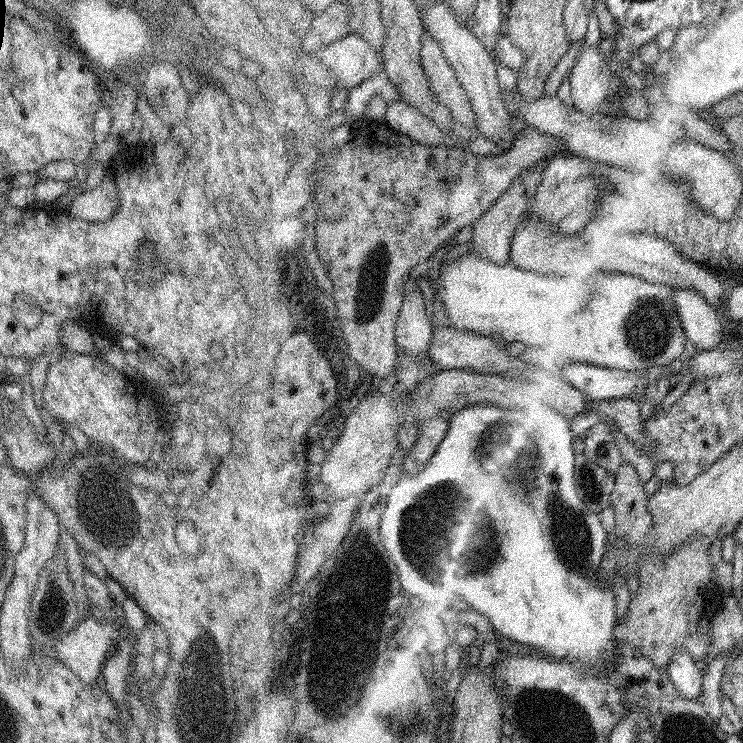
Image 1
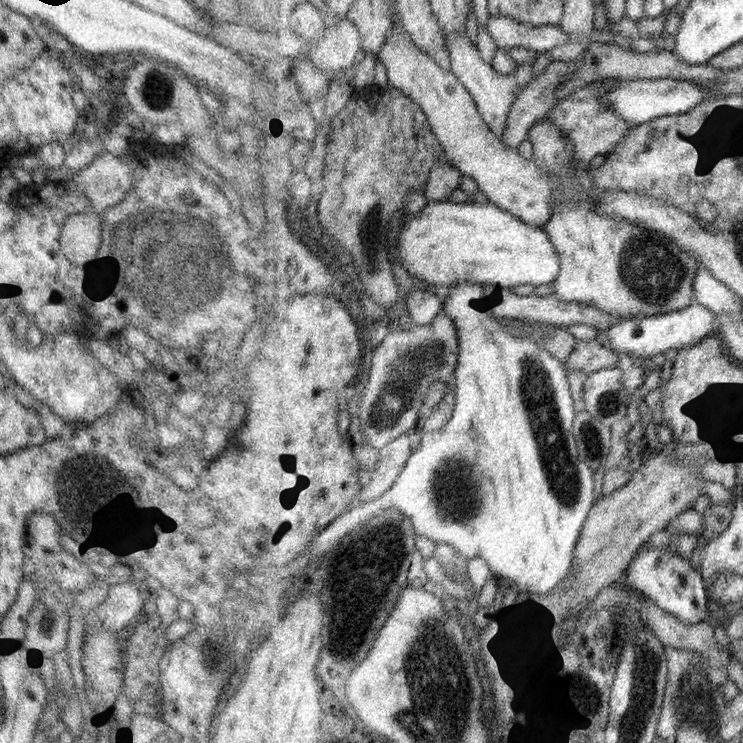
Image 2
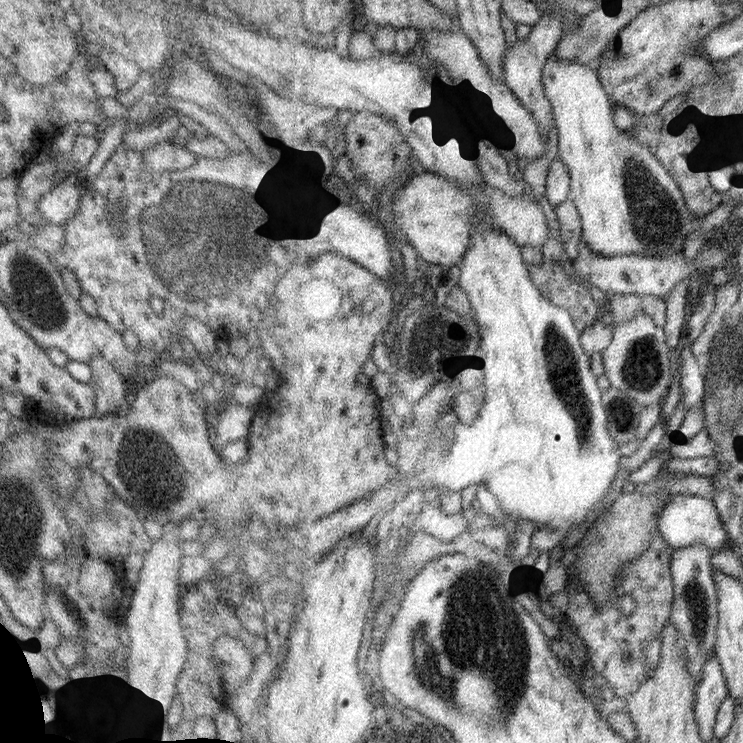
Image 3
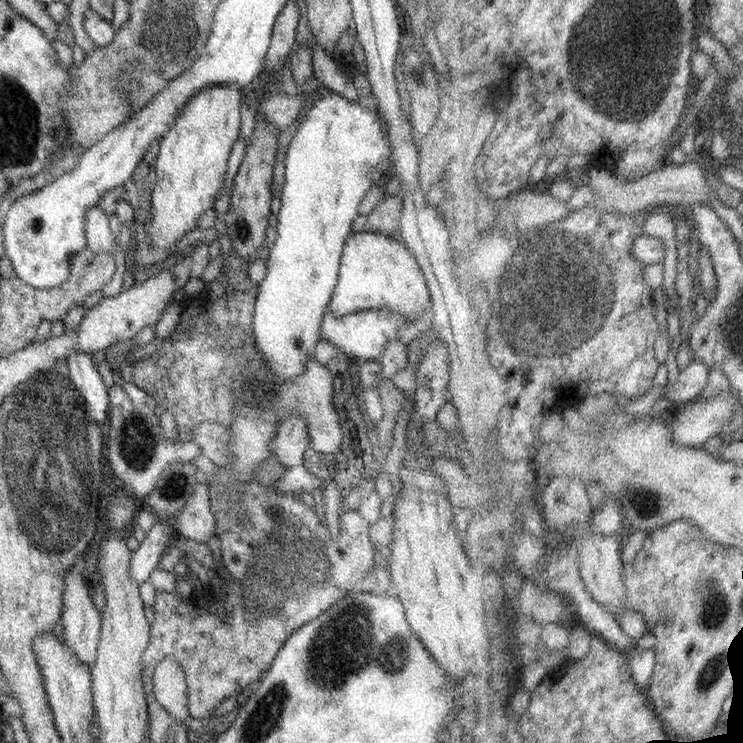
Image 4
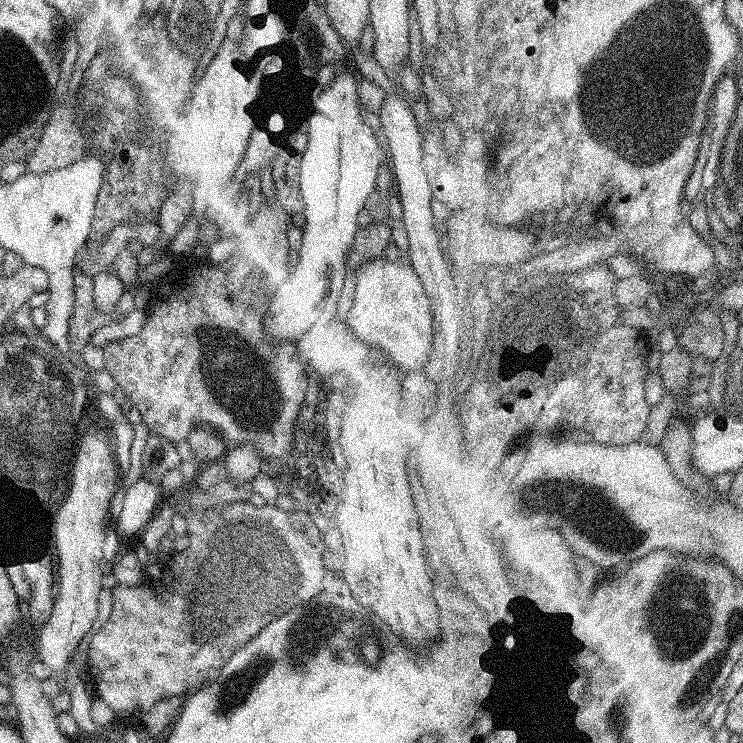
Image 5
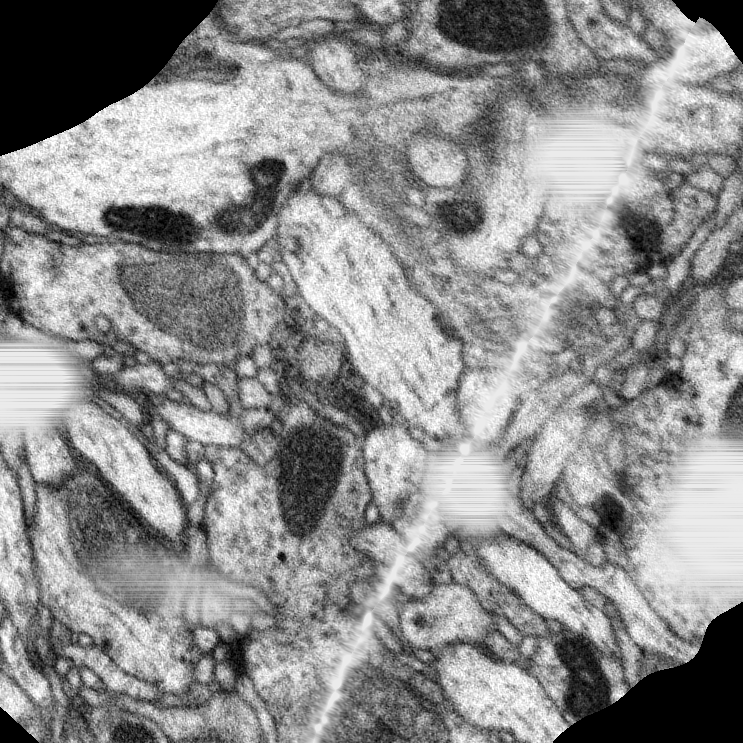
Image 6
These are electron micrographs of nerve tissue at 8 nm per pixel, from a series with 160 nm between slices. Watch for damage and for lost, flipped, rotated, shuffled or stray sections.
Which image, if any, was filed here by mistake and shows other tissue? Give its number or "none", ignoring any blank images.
none

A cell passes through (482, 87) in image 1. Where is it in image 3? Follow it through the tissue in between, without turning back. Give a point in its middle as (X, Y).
(524, 63)

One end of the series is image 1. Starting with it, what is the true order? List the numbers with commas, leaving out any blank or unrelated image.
1, 2, 3, 4, 5, 6

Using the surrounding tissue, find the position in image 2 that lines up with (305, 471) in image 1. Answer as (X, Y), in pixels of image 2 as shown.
(328, 435)

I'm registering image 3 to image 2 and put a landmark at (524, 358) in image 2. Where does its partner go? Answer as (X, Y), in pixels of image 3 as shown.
(552, 330)

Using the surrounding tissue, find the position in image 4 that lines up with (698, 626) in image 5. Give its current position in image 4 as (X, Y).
(718, 600)

